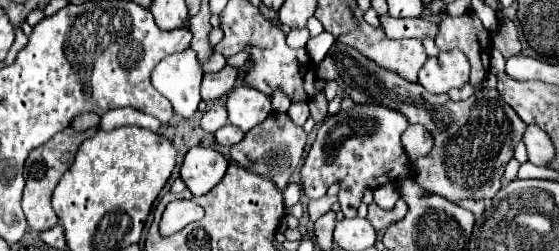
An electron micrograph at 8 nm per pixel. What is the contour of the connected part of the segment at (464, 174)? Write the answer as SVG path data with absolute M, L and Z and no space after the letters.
M342 43L332 47L316 67L316 75L336 81L354 103L380 103L404 113L410 123L422 123L434 137L434 149L414 163L414 181L450 201L464 197L492 199L500 189L504 167L514 157L514 147L522 141L528 127L496 89L480 89L466 101L448 101L446 95L432 95L422 85L382 69L378 63L362 57L358 49Z

